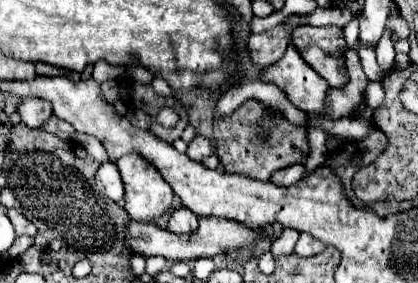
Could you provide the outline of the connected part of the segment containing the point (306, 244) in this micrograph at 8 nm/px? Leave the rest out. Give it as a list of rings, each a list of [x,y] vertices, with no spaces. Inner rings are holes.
[[[300,234],[294,252],[296,252],[298,256],[316,256],[316,254],[320,254],[324,248],[326,248],[326,246],[324,246],[320,240],[314,240],[314,236],[310,236],[310,234]]]

